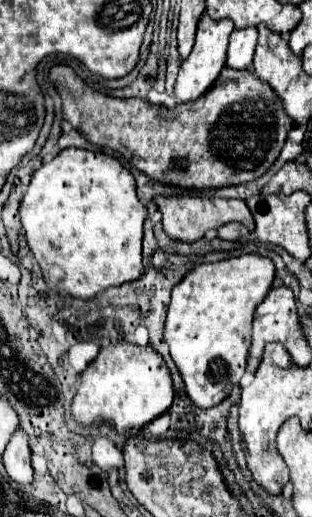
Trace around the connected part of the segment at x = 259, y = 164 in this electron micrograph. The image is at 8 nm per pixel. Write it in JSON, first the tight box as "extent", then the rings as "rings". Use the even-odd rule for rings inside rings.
{"extent":[50,65,292,189],"rings":[[[54,65],[50,69],[50,81],[62,99],[62,117],[82,135],[88,133],[88,141],[100,149],[120,153],[132,167],[148,175],[162,185],[174,185],[180,189],[220,189],[228,185],[248,183],[258,179],[278,159],[292,121],[282,111],[278,95],[262,83],[254,71],[236,71],[224,67],[216,83],[196,99],[194,103],[180,103],[176,107],[150,105],[144,99],[112,99],[89,87],[66,65]]]}

